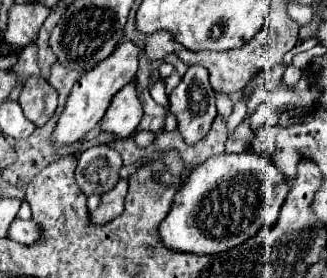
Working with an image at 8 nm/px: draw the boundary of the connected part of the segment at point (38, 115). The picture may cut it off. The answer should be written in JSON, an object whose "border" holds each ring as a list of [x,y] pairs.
{"border":[[[31,77],[19,95],[19,105],[25,117],[33,125],[41,127],[51,119],[57,109],[57,91],[45,79]]]}

